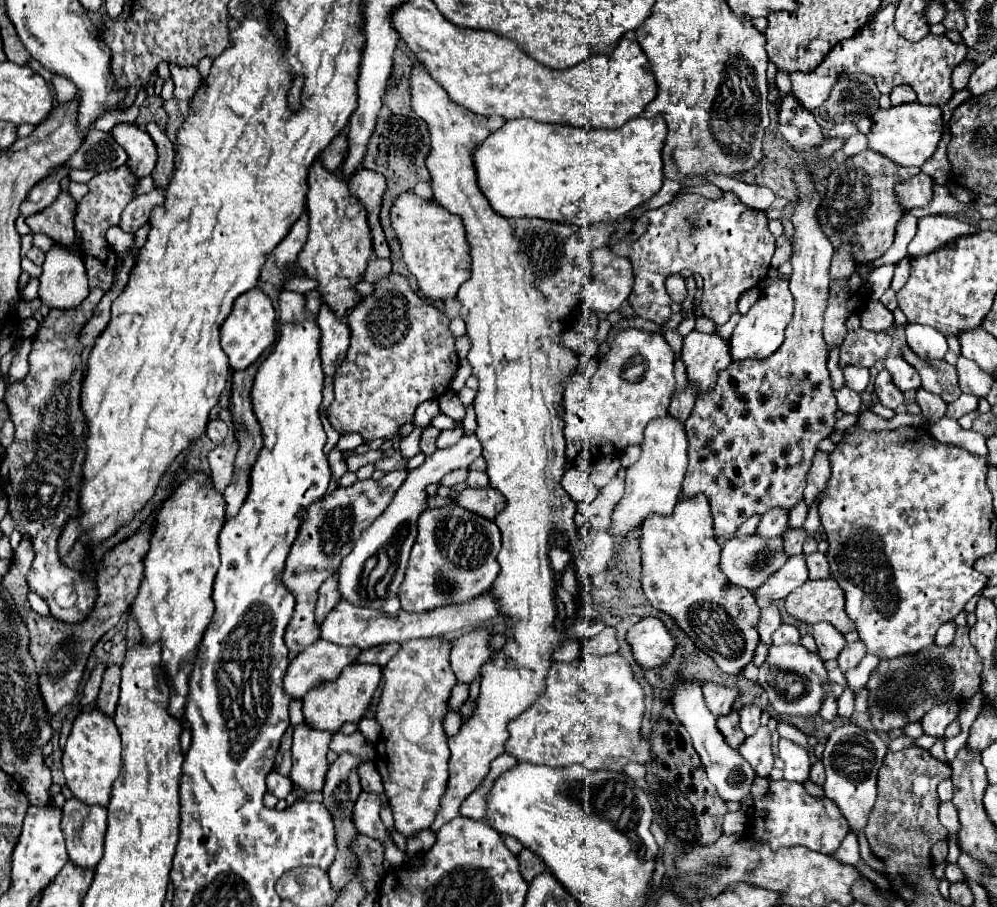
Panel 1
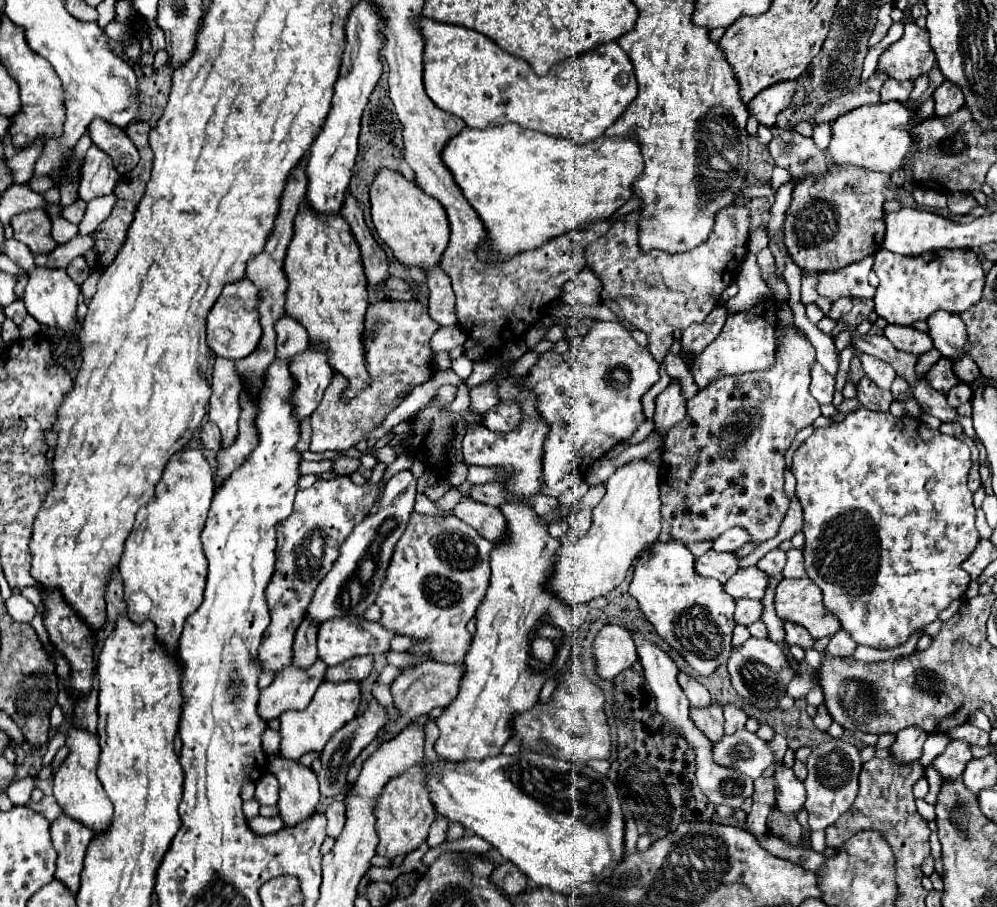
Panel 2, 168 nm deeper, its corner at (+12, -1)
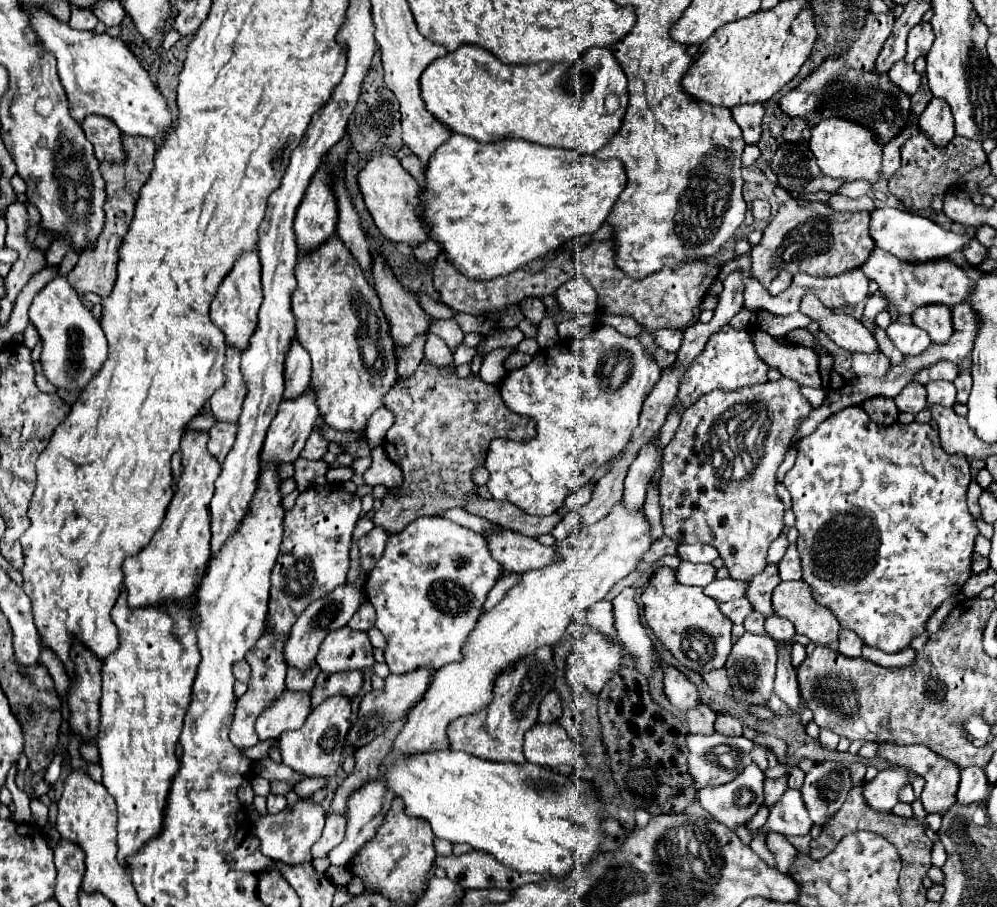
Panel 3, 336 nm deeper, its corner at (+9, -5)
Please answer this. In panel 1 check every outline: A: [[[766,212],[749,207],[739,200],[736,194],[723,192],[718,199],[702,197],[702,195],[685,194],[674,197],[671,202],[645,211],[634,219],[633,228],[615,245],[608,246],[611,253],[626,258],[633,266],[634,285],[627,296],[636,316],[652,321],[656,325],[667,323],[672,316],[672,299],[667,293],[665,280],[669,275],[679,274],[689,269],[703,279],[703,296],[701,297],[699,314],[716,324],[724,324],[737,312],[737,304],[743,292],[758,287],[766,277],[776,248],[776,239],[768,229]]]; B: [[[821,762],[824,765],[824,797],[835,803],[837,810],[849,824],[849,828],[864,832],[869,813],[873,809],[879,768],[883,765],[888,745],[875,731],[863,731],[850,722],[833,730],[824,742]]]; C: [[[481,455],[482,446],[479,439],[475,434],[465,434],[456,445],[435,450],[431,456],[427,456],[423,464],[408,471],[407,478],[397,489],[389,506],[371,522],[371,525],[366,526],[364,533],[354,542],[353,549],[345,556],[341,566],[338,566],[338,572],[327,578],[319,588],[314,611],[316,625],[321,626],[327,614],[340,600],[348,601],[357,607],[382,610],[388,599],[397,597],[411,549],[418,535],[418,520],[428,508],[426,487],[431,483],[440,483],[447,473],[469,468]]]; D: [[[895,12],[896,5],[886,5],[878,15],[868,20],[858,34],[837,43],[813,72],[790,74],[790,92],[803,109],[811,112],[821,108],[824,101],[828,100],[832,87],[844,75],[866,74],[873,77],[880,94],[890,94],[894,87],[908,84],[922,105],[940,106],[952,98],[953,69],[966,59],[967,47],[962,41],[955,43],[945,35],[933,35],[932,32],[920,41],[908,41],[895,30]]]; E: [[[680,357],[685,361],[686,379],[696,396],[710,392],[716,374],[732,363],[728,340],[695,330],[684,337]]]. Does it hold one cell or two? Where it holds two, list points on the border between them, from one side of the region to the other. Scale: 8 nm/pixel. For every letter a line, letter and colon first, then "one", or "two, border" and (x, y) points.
A: one
B: one
C: two, border (338, 572), (336, 575), (336, 586), (340, 599)
D: one
E: one

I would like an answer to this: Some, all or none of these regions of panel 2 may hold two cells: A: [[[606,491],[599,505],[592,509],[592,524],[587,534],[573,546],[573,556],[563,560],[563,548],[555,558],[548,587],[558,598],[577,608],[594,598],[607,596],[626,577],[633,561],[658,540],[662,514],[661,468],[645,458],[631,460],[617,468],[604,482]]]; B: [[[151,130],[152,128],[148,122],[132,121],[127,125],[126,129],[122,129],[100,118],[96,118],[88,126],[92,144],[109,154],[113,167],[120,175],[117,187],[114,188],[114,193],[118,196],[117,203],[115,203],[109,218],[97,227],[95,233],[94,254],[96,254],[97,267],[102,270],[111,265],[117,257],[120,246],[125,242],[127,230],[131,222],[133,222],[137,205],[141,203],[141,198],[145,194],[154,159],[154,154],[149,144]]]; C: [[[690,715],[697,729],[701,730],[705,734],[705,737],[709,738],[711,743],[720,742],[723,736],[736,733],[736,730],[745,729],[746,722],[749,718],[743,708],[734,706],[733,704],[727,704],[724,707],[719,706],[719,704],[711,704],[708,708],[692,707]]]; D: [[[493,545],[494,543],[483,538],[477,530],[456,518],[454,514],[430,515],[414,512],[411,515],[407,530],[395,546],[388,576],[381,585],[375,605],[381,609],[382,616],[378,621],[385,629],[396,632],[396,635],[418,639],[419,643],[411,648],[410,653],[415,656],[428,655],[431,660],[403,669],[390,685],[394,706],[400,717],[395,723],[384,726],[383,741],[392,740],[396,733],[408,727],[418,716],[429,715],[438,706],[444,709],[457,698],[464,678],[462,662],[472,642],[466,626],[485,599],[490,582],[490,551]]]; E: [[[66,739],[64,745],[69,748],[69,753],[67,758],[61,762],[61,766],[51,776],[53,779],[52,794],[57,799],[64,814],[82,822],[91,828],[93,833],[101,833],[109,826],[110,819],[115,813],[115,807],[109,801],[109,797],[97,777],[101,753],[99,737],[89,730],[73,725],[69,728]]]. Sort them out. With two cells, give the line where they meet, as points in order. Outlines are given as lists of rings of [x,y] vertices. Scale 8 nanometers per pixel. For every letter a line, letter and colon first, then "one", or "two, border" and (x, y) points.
A: one
B: two, border (126, 129), (125, 133), (136, 147), (139, 158), (136, 164), (120, 177)
C: two, border (724, 707), (723, 731), (726, 734)
D: two, border (431, 658), (436, 661), (461, 663)
E: one

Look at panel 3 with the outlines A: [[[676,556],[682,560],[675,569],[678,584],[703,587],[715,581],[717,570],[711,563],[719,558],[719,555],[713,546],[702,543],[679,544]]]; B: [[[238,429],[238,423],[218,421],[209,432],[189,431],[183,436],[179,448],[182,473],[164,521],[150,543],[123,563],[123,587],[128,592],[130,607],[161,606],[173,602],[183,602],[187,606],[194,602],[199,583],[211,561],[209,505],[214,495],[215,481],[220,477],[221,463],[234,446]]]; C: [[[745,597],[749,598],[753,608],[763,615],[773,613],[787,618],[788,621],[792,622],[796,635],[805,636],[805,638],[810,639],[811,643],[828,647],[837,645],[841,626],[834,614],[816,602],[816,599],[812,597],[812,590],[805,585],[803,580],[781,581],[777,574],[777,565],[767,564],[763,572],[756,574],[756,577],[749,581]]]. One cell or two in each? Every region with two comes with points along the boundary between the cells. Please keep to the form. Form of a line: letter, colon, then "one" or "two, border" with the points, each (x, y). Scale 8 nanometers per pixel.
A: two, border (682, 561), (696, 563), (710, 563)
B: two, border (209, 432), (206, 447), (221, 462)
C: two, border (780, 580), (771, 591), (770, 601), (773, 612)

